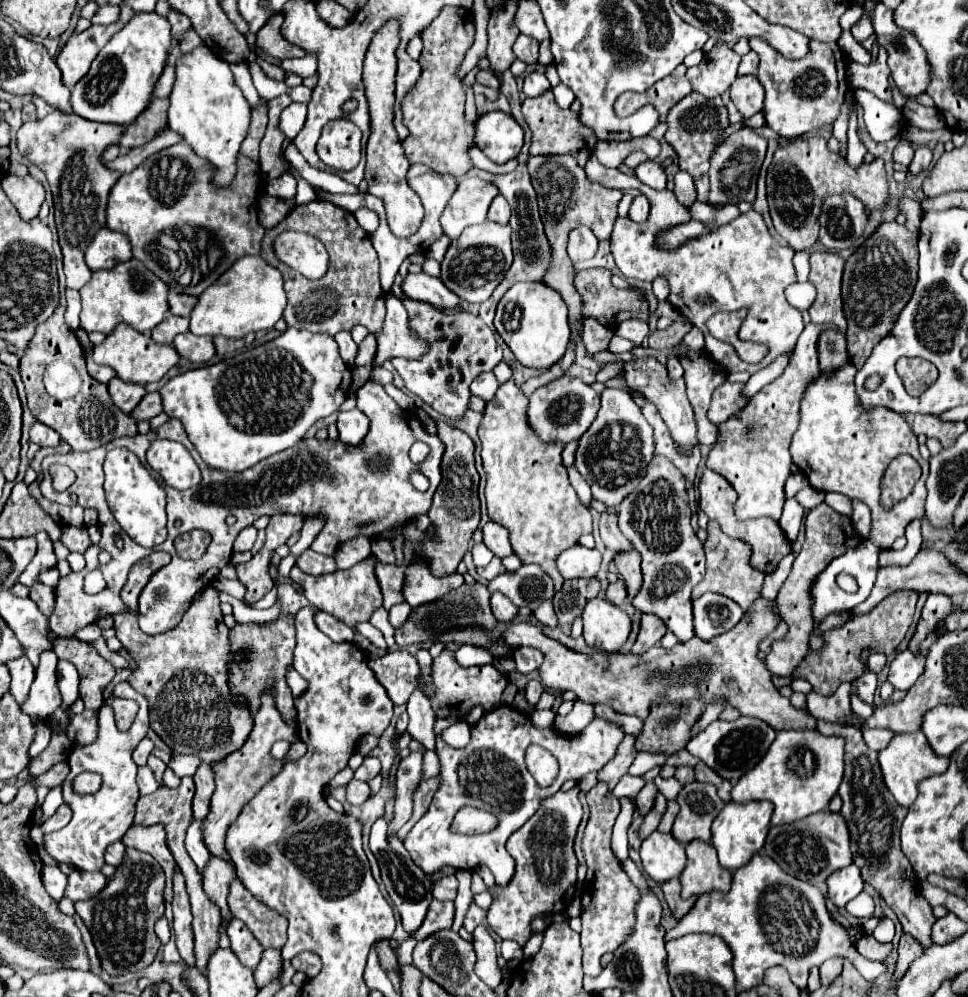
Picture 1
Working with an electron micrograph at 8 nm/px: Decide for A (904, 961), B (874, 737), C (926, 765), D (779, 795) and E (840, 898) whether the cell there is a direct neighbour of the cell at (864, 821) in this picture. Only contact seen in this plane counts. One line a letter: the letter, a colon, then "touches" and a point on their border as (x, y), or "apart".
A: touches (915, 940)
B: touches (866, 743)
C: touches (886, 787)
D: touches (843, 754)
E: touches (859, 871)

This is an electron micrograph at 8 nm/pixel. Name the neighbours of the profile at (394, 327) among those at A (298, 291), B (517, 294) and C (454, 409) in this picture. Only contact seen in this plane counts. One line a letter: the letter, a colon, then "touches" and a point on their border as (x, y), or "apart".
A: touches (384, 315)
B: apart
C: touches (414, 332)

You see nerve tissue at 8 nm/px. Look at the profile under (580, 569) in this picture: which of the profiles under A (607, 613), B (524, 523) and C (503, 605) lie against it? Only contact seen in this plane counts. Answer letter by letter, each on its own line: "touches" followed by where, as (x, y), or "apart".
A: apart
B: touches (557, 558)
C: apart

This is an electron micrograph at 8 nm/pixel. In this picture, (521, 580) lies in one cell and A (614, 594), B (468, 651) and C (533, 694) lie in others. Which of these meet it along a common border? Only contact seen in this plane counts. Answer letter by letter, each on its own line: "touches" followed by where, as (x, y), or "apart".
A: apart
B: apart
C: apart

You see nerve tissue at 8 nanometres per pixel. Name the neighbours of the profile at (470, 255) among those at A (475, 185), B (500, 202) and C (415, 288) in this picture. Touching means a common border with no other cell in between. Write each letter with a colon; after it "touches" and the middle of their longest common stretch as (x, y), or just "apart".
A: touches (466, 227)
B: touches (497, 222)
C: touches (449, 289)

